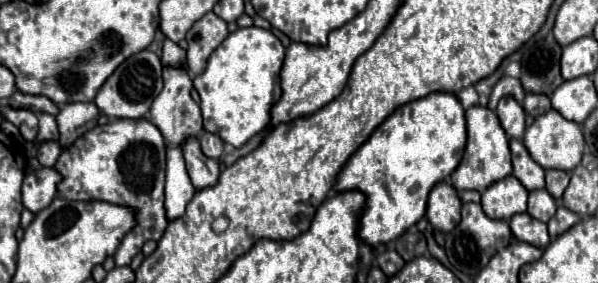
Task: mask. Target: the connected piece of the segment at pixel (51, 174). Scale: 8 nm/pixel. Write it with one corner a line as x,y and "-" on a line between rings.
41,168
37,172
29,172
23,180
23,206
31,212
39,212
43,208
47,208
53,198
57,196
57,184
61,182
63,178
59,178
59,172
55,168

